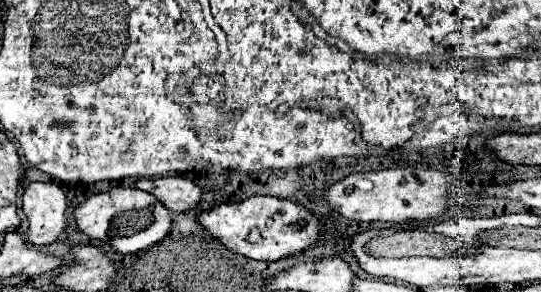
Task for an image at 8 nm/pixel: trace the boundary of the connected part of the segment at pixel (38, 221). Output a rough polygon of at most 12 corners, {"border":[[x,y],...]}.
{"border":[[29,183],[21,209],[27,241],[49,245],[65,233],[59,185]]}

